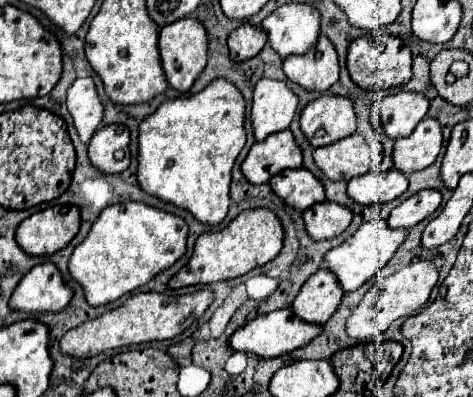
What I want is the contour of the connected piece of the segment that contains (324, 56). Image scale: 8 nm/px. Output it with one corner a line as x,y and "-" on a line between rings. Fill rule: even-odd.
319,35
317,45
305,55
289,55
283,61
283,71
307,91
327,91
339,81
337,51
325,35

